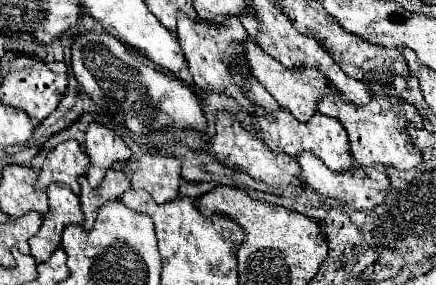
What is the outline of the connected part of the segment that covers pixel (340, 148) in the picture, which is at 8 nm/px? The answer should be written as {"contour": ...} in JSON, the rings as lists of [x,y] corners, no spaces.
{"contour":[[[258,108],[258,112],[252,116],[252,122],[254,122],[254,128],[262,134],[262,140],[274,152],[284,152],[288,156],[300,156],[302,152],[312,152],[334,172],[346,172],[354,166],[348,134],[344,126],[336,122],[336,118],[332,120],[332,118],[326,118],[324,114],[314,114],[314,118],[310,118],[308,124],[302,124],[288,110],[278,110],[278,112],[268,114],[262,108]]]}

